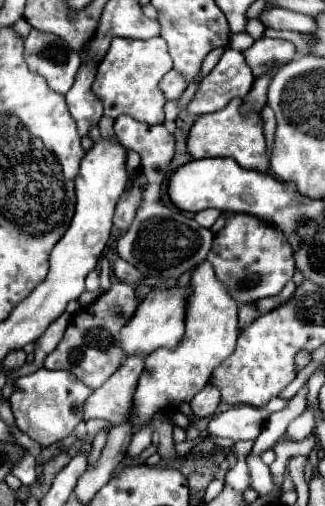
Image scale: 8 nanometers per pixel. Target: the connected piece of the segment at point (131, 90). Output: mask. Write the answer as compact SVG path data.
M160 36L148 40L114 38L110 50L106 52L106 58L98 66L94 82L94 92L104 104L104 114L110 118L128 114L146 124L162 124L166 96L160 90L160 80L170 70L172 70L172 58L168 54L164 38Z

